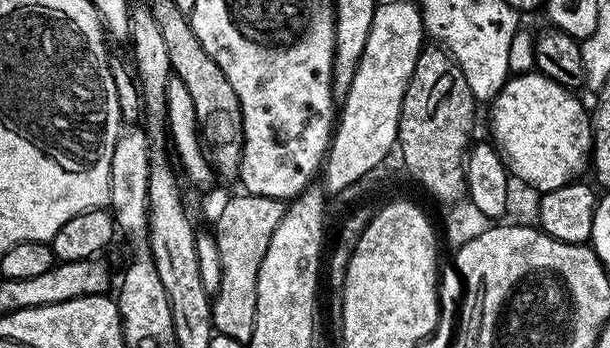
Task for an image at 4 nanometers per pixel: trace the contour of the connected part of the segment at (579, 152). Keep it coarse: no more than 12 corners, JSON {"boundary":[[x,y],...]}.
{"boundary":[[537,69],[493,98],[492,142],[537,193],[580,180],[593,129]]}

